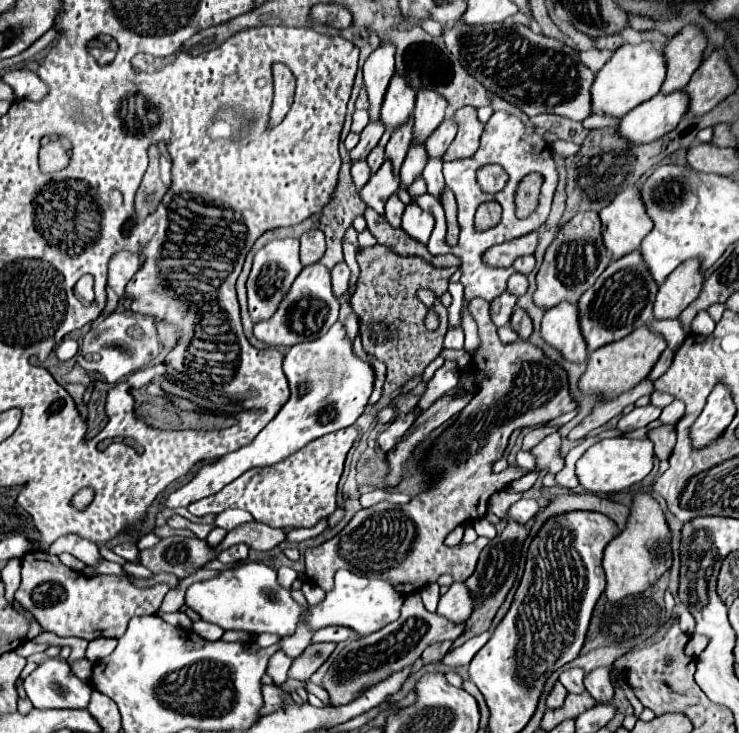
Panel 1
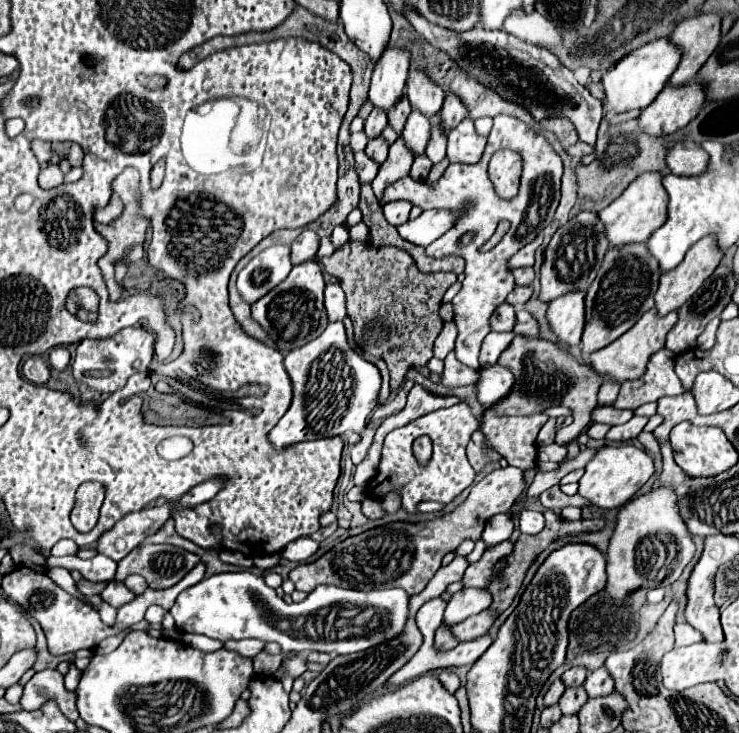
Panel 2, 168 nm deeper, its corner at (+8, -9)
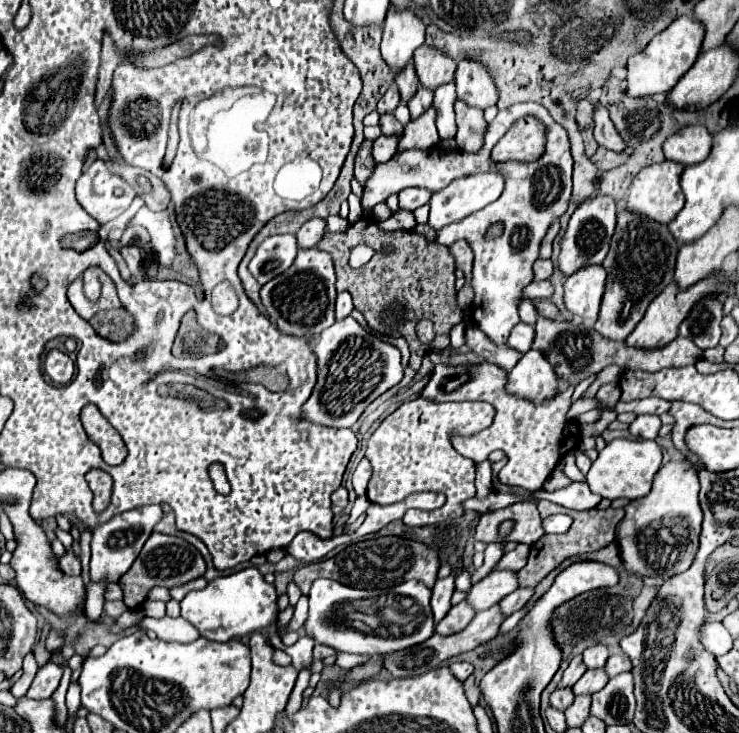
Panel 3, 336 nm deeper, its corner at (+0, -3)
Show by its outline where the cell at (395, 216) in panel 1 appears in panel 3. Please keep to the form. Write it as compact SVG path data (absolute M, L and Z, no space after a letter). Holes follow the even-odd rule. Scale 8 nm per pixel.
M403 189L399 193L399 207L407 209L407 211L415 211L417 207L429 203L431 193L425 189Z

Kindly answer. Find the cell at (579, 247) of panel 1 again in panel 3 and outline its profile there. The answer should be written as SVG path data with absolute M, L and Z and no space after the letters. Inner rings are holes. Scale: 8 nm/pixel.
M599 195L591 201L581 203L569 219L567 231L561 239L561 253L559 253L559 269L565 277L571 277L577 269L585 265L601 265L605 255L609 253L609 243L617 225L617 207L611 197Z

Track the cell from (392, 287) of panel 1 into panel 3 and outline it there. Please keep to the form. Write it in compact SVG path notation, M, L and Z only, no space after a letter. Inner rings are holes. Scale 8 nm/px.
M363 217L361 221L353 223L343 237L327 231L317 249L331 253L337 275L337 291L347 289L353 295L355 309L363 313L367 325L381 335L407 339L411 349L411 369L421 367L421 359L427 351L443 351L449 347L449 331L461 321L461 309L455 303L455 261L445 245L427 243L423 235L413 231L385 233L377 227L373 217ZM357 245L371 247L375 255L367 265L351 269L349 253ZM383 245L391 245L393 251L385 253ZM421 319L429 319L435 325L435 339L431 345L425 345L417 339L415 325Z

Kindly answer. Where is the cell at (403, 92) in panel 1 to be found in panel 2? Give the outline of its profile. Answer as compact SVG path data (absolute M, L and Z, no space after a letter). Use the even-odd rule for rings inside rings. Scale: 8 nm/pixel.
M385 47L381 53L381 59L375 63L371 89L369 89L369 101L375 107L391 109L397 99L401 99L407 73L409 73L409 51L397 49L397 47Z

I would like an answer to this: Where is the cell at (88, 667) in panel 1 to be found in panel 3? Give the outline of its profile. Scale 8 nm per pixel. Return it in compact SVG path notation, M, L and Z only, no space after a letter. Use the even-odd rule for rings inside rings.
M73 681L69 685L69 691L67 691L67 707L69 707L69 715L73 717L77 713L77 709L81 707L81 701L79 701L79 683Z

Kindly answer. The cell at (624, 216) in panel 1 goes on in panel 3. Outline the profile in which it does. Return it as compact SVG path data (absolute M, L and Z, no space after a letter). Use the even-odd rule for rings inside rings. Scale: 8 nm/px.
M663 161L663 163L655 163L655 165L641 169L641 173L629 185L625 209L629 209L631 213L637 213L637 215L643 215L651 221L667 225L683 209L683 193L679 187L681 173L683 173L683 167L675 161Z

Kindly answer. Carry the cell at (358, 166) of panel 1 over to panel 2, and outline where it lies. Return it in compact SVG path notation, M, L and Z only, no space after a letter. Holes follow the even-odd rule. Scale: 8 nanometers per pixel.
M359 151L359 153L355 153L355 169L357 169L359 181L369 183L375 179L375 175L379 171L379 163L373 161L371 157L367 157L365 151Z

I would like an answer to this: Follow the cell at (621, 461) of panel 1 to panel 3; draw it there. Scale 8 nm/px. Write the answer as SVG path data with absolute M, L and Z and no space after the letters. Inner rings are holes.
M613 439L599 451L599 457L593 461L587 473L587 485L593 493L605 499L639 499L651 491L655 473L661 467L661 449L655 441L633 441L633 439Z

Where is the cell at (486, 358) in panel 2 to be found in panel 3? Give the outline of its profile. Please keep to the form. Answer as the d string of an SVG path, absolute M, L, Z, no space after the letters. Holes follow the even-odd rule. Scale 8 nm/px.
M517 323L509 335L509 341L507 341L507 347L519 351L519 353L527 353L531 349L531 343L533 343L533 327L527 325L527 323Z

